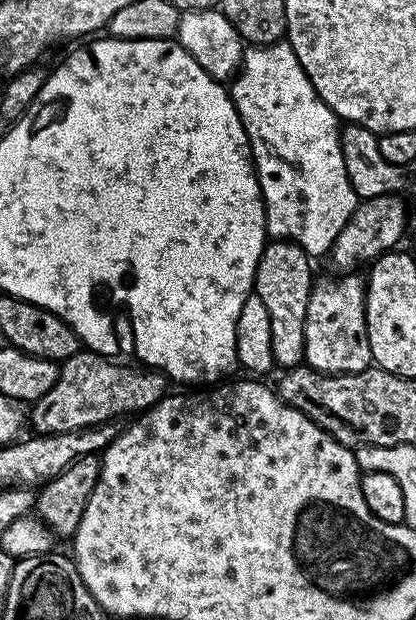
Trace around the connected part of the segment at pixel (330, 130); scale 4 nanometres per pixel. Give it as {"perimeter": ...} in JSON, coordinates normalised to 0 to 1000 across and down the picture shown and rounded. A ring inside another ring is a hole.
{"perimeter":[[[688,66],[656,69],[654,73],[635,73],[632,76],[594,74],[582,85],[582,103],[572,111],[572,119],[560,123],[555,134],[563,135],[550,135],[548,140],[553,158],[560,160],[567,176],[577,182],[577,195],[591,210],[591,219],[601,229],[601,248],[611,253],[611,276],[620,282],[620,297],[630,306],[630,329],[639,339],[642,381],[651,387],[695,385],[697,390],[721,395],[721,402],[731,402],[731,408],[748,415],[762,415],[762,411],[774,411],[774,415],[791,413],[793,398],[808,389],[808,382],[817,382],[817,369],[827,369],[837,350],[846,350],[846,344],[856,339],[865,326],[861,315],[846,305],[846,292],[837,292],[837,273],[827,273],[822,215],[813,187],[764,155],[760,144],[750,137],[750,131],[736,121],[733,111],[721,105],[712,85],[697,77],[695,68]]]}

